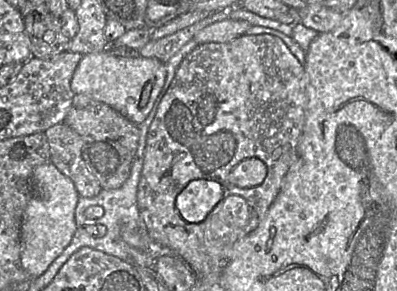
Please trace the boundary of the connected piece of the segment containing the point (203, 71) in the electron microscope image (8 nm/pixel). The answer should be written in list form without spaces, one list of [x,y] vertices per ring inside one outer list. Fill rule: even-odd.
[[[245,34],[230,42],[225,43],[204,43],[188,53],[179,64],[175,77],[171,82],[164,96],[161,98],[154,119],[149,127],[147,135],[147,145],[145,150],[144,166],[141,179],[138,186],[137,200],[142,226],[147,236],[155,242],[155,233],[159,229],[159,221],[163,216],[168,218],[180,218],[179,209],[176,206],[177,196],[187,187],[188,184],[197,180],[211,180],[221,184],[223,188],[223,196],[238,196],[246,201],[248,206],[248,218],[246,225],[248,230],[244,232],[243,237],[253,232],[261,223],[270,206],[278,196],[284,179],[296,160],[298,143],[305,124],[305,113],[307,106],[307,83],[304,66],[292,54],[286,44],[278,37],[270,34]],[[249,158],[258,158],[267,166],[267,175],[263,183],[253,188],[239,188],[229,182],[229,176],[233,168],[241,161]]]

